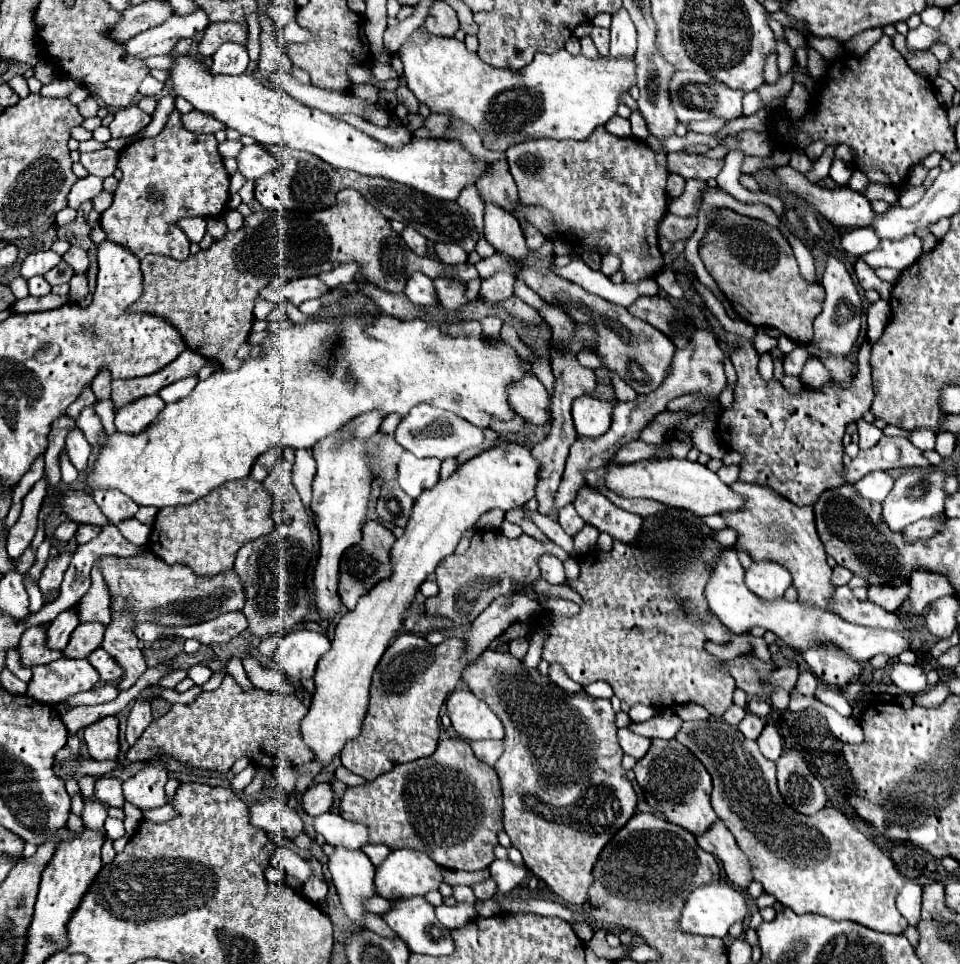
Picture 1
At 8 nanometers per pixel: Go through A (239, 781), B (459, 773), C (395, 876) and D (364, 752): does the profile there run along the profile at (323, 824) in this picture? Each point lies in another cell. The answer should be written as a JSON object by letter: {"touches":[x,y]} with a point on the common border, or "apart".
{"A":"apart","B":{"touches":[357,822]},"C":"apart","D":"apart"}

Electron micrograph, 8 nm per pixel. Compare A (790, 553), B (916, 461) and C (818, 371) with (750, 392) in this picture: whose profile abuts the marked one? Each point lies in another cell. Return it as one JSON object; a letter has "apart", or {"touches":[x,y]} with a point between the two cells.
{"A":{"touches":[776,492]},"B":{"touches":[841,475]},"C":{"touches":[809,387]}}

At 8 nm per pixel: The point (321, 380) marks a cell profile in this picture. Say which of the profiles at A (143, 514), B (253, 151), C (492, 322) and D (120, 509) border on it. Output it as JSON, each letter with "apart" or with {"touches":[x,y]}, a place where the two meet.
{"A":{"touches":[149,505]},"B":"apart","C":{"touches":[482,333]},"D":{"touches":[119,491]}}

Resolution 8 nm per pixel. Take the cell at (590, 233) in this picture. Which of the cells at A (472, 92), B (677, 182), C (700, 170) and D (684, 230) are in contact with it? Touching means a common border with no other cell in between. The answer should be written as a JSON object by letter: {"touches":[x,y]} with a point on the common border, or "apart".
{"A":{"touches":[556,139]},"B":{"touches":[665,186]},"C":{"touches":[660,163]},"D":{"touches":[659,224]}}

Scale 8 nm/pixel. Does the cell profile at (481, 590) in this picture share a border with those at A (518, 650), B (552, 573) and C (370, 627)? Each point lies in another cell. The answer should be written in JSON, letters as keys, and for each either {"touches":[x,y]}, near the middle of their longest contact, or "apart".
{"A":"apart","B":{"touches":[548,554]},"C":{"touches":[441,560]}}

